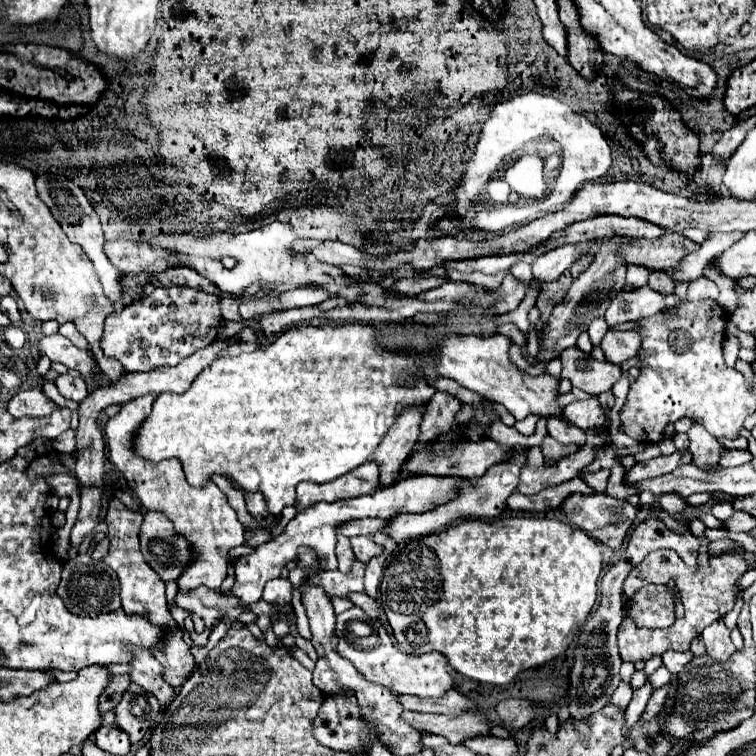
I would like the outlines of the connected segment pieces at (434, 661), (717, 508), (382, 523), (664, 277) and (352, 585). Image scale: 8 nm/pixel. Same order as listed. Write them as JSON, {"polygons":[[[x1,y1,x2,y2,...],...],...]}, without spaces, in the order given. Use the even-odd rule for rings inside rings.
{"polygons":[[[353,607,353,617,355,621,349,619,349,611,337,615,337,637,339,637,339,645,337,645,337,651,349,659,355,669,371,683,379,683,383,687,387,687,389,691,393,693,405,693,405,695,413,695,413,697,421,697,421,699,439,699,443,695,447,695,447,691,451,691,455,687,453,683,453,677,451,677,451,671,449,671,449,663,447,659,443,659,441,653,433,651,433,653,425,653,425,655,407,655,407,653,401,653,399,649,391,649,391,639,385,631,385,627,381,627,379,621,375,619,369,619,361,609],[361,629,373,629,373,633,377,635,377,643,375,647,371,649,361,649,361,637,363,631]],[[719,501,719,503,715,503,713,507,711,507,711,513,717,517,717,519,721,519,721,521,727,521,731,515,733,515,733,503,731,501]],[[359,519,359,521,349,521,339,527,339,533,345,537,353,535,373,535,377,531,385,531,389,519]],[[651,271,649,275,649,287,659,293,671,293,673,291,673,281,665,271]],[[355,559,349,573,341,573,339,569,319,571,319,573,313,573,313,575,307,579,307,585,323,587,325,593,327,593,331,599,333,599,333,597,343,597,343,599,347,599,351,593,365,593,365,587,363,587,365,567,367,567,367,563,361,563,359,559]]]}

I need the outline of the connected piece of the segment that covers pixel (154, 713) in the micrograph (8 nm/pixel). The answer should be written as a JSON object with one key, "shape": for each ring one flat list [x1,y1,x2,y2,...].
{"shape":[[131,683,115,709,117,727,129,733,131,743,139,743,159,723,159,709,157,697]]}

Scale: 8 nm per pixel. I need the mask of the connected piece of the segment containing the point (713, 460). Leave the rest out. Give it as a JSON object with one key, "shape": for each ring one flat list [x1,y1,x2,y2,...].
{"shape":[[693,423,691,429,687,431,689,435,689,451,693,455,693,465,703,467,703,465,717,465,721,457,721,443,701,427,701,423]]}

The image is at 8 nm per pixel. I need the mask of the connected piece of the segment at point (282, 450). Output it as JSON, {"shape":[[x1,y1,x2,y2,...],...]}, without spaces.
{"shape":[[361,323,323,325,323,327,311,327,311,325,291,327,291,329,283,331,283,335,279,335,273,343,255,349,253,353,215,359,211,363,211,367,207,367,193,381,193,385,181,395,169,393,169,391,159,393,159,397,153,403,153,411,149,413,149,417,139,425,139,429,133,435,133,453,137,457,143,457,143,459,149,459,149,461,153,462,177,457,181,461,181,465,183,465,187,481,191,485,197,485,197,487,205,487,205,483,209,483,213,475,221,475,233,485,233,489,239,489,243,493,261,493,265,497,267,511,271,515,279,515,283,511,283,507,295,503,297,483,301,483,301,481,327,483,327,481,333,481,339,475,345,475,347,471,359,467,361,463,369,461,375,447,381,443,381,439,385,437,387,429,393,425,393,421,401,413,401,409,405,409,409,405,423,405,433,397,436,392,435,387,425,383,425,379,421,379,421,377,401,377,401,367,397,367,397,363,393,363,395,355,399,355,399,353,393,351,391,347,383,347,383,345,375,343,373,337,371,337,371,329,367,325,361,325]]}

